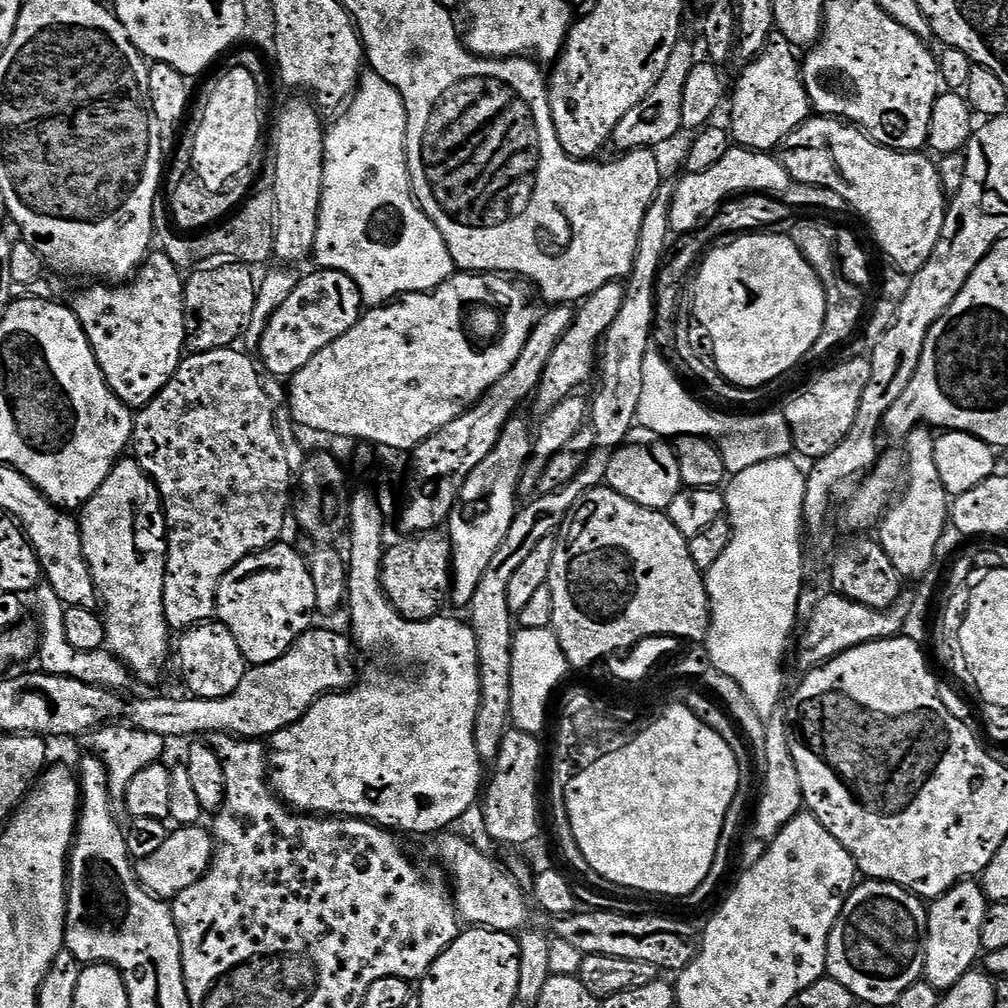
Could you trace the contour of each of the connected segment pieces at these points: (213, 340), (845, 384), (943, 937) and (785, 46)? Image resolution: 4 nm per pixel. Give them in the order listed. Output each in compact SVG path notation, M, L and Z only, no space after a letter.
M220 262L215 266L201 266L187 273L184 282L184 321L188 331L187 347L192 352L209 352L233 347L250 326L258 280L252 277L253 269L239 262Z
M867 358L848 360L829 372L824 372L809 388L804 388L793 400L782 405L786 426L790 426L792 447L808 459L808 462L821 460L854 426L854 417L858 415L858 402L870 382L870 362Z
M976 882L955 884L946 894L927 905L928 941L923 979L938 990L953 988L970 971L976 959L982 956L982 922L986 922L989 899L983 887Z
M773 31L764 51L753 57L740 74L735 86L734 94L730 96L730 122L728 129L737 147L750 149L755 152L770 152L777 149L786 137L798 126L806 123L813 115L814 109L806 92L800 60L792 43L781 32Z

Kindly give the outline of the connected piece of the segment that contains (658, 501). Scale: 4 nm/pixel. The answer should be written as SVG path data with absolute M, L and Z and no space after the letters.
M633 426L630 434L626 434L624 443L613 451L606 484L618 494L622 494L622 498L638 502L638 506L668 509L682 487L675 447L665 437L654 434L654 430Z

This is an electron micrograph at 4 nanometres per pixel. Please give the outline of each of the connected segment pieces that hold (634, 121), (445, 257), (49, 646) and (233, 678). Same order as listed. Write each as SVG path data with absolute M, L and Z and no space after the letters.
M688 38L680 39L670 54L670 62L666 62L666 70L662 70L662 78L654 82L654 90L650 90L650 94L646 94L646 98L642 98L642 102L638 102L618 126L614 126L610 144L617 148L617 153L633 152L636 148L652 150L657 147L655 144L664 144L682 132L682 92L686 90L686 78L690 78L690 70L696 63L695 46Z
M365 71L360 77L360 83L356 85L354 95L347 101L346 107L340 114L341 116L333 124L330 124L324 134L324 177L322 178L322 202L318 210L318 234L316 235L314 260L317 260L317 265L320 268L338 270L342 274L346 274L346 278L350 278L354 282L354 286L358 286L360 296L368 308L378 308L381 304L390 304L396 297L405 296L408 292L431 292L443 280L449 280L457 271L457 267L438 226L434 226L431 218L421 210L420 204L412 192L412 183L408 173L408 151L406 150L408 119L406 118L406 106L398 94L398 90L394 90L394 86L390 86L390 82L386 82L386 78L382 78L377 72Z
M42 580L32 591L34 606L40 611L42 622L40 621L40 646L37 649L37 661L40 660L39 669L46 674L60 677L70 677L80 680L80 682L90 685L101 686L111 690L124 690L128 682L132 680L132 675L127 667L108 649L103 648L98 651L75 650L70 642L66 640L65 632L65 605L54 593L54 588Z
M205 622L197 624L195 628L187 629L184 636L178 640L178 652L180 648L180 672L184 675L184 684L193 697L198 699L222 699L226 698L238 688L246 671L246 661L242 650L238 650L238 642L234 642L234 634L219 622Z

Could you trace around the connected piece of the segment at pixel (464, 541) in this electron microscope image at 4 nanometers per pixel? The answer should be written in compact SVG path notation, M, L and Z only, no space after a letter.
M513 418L502 430L494 450L466 478L460 496L446 521L446 535L452 541L451 603L471 605L474 590L490 566L490 558L498 554L498 546L506 538L518 511L518 493L524 465L532 457L533 425L521 418Z

